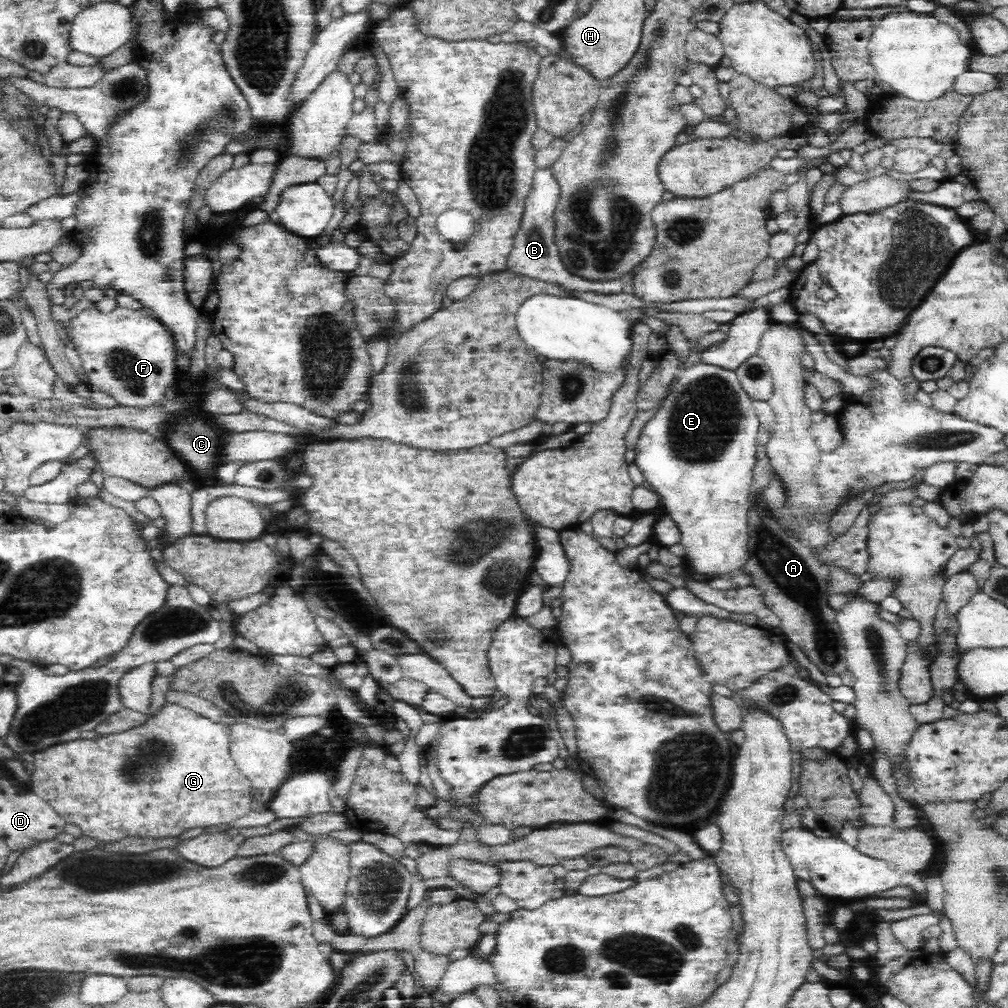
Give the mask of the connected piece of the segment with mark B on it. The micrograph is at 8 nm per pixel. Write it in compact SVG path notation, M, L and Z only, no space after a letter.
M550 168L537 169L533 186L526 200L526 209L522 223L513 239L513 249L507 260L507 268L532 278L557 284L570 292L592 292L592 294L618 294L622 292L624 279L614 279L600 282L579 277L571 273L562 262L558 245L555 243L554 210L558 202L559 188Z

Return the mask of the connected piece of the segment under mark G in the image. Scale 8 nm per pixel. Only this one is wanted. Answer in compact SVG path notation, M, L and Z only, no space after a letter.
M166 702L162 704L156 712L148 712L147 717L137 725L128 727L123 731L99 734L93 739L76 739L68 742L56 744L54 746L33 752L34 762L30 765L30 788L38 793L47 803L50 803L66 822L72 822L80 827L82 834L96 840L118 841L125 837L151 837L176 836L190 828L205 828L207 826L220 826L220 824L231 824L236 820L250 814L255 808L256 799L254 798L254 787L250 784L250 779L240 772L236 761L230 753L230 742L232 742L232 728L213 721L208 717L182 705L178 702Z

